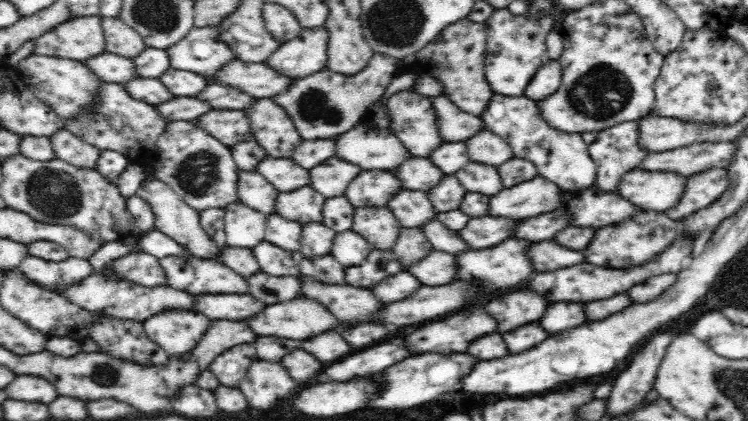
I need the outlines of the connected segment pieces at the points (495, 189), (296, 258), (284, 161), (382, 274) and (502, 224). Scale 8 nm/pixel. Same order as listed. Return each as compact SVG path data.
M471 161L455 175L467 192L491 197L504 189L497 167L492 165Z
M260 242L254 248L254 256L262 268L262 272L272 276L298 276L300 272L301 252L285 251L270 242Z
M268 155L268 158L258 164L256 171L278 188L279 192L292 192L310 184L308 170L288 158L273 158Z
M372 249L366 260L359 265L345 267L346 283L358 288L372 288L389 276L402 272L403 266L393 252Z
M486 214L478 218L469 219L466 228L462 228L457 233L472 249L480 250L496 246L511 238L511 233L516 232L518 224L520 224L520 220Z

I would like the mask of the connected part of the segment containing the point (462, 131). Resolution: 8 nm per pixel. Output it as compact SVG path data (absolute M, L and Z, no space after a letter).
M444 94L432 98L432 107L438 115L438 132L444 143L468 140L484 128L482 118L462 112Z

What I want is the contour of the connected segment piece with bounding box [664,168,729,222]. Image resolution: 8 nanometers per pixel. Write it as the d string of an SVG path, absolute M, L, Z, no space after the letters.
M712 168L687 177L681 199L665 213L672 220L680 222L693 212L714 204L727 189L727 169Z

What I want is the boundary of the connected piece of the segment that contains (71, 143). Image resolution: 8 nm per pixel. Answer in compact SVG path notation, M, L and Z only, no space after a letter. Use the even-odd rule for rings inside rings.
M58 130L49 139L59 160L64 160L75 167L89 169L94 169L98 164L98 158L100 158L98 148L70 131Z

